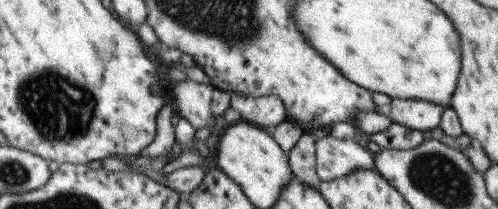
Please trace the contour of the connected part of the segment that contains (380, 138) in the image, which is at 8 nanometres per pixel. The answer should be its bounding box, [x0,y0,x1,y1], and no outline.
[370,122,424,150]

